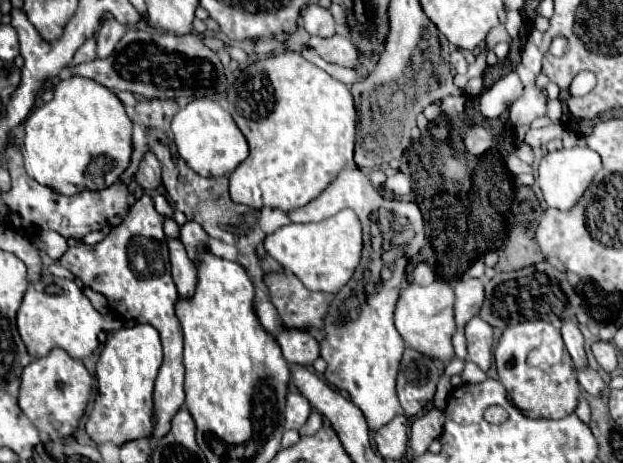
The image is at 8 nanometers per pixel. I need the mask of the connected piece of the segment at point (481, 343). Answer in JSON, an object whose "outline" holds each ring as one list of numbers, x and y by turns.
{"outline":[[479,316,471,318,465,326,467,338,467,360,475,362,481,370,487,372,491,366,491,350,493,350,493,328,487,326]]}

